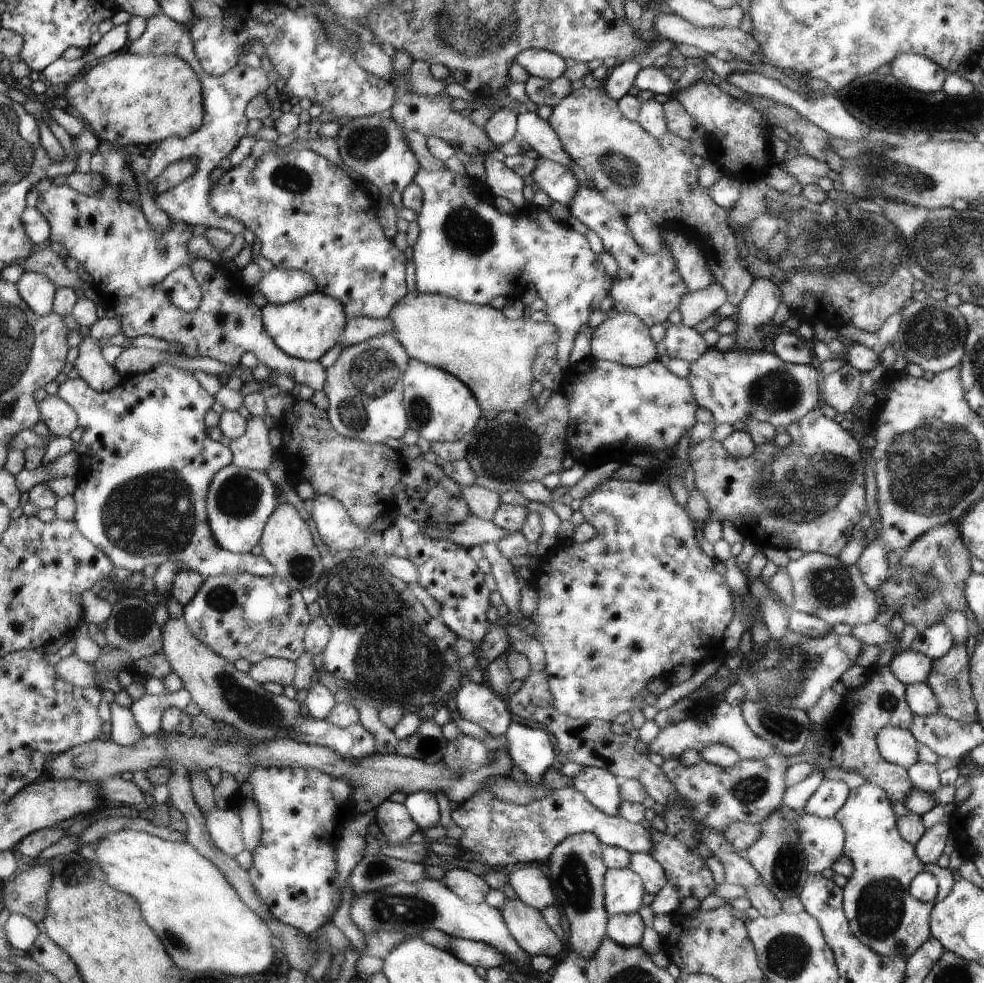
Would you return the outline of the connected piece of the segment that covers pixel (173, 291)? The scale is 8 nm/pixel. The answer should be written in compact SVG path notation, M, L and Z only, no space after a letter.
M186 267L178 268L164 281L164 291L170 302L186 313L197 310L203 300L201 286Z

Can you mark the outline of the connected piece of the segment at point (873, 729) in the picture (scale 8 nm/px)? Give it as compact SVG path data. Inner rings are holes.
M872 664L864 673L867 677L865 684L847 690L844 703L836 710L834 718L825 725L830 738L823 746L828 747L833 744L841 746L844 751L841 767L844 770L856 774L859 774L858 770L860 770L865 783L874 783L885 790L891 805L894 801L904 802L906 798L910 798L908 794L913 787L909 772L881 756L878 732L882 732L882 728L886 726L906 730L913 727L915 715L906 697L909 686L894 676L893 669L889 665Z

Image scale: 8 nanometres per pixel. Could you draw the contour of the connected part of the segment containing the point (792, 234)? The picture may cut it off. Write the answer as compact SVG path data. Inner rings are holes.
M764 180L744 181L740 198L729 210L730 228L737 235L742 266L754 278L770 278L781 288L781 302L810 325L822 322L840 330L853 326L868 333L878 332L886 319L901 312L912 300L914 274L910 272L910 248L896 224L886 216L865 212L854 204L840 204L827 199L813 204L806 196L778 193Z

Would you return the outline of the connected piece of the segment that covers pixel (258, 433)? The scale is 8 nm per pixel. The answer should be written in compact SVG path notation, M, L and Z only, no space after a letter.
M252 416L246 432L228 446L233 453L231 465L236 467L266 473L274 462L275 449L270 444L269 430L258 416Z

